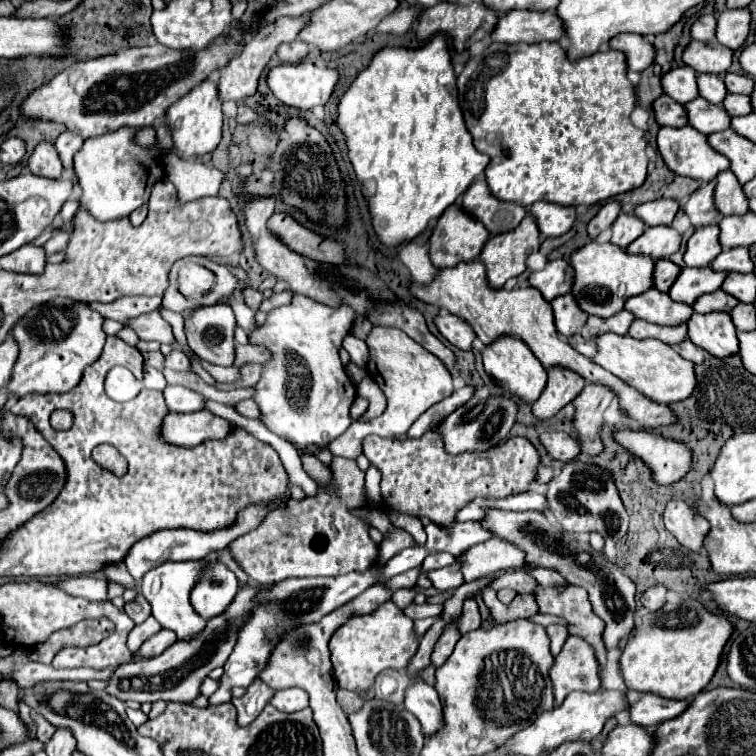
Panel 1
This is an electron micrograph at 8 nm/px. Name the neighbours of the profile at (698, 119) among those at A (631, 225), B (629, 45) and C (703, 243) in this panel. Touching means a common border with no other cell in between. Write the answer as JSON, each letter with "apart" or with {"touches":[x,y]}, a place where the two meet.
{"A":"apart","B":"apart","C":"apart"}

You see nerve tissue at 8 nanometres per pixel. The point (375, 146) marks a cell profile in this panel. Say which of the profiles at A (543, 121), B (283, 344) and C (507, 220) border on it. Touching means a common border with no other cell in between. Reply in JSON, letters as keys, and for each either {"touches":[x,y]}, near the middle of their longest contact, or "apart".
{"A":{"touches":[469,130]},"B":"apart","C":{"touches":[469,185]}}

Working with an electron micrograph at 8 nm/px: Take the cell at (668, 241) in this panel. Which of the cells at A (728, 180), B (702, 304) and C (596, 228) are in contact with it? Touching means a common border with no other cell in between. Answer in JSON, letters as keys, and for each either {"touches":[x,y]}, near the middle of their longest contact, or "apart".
{"A":"apart","B":"apart","C":"apart"}

